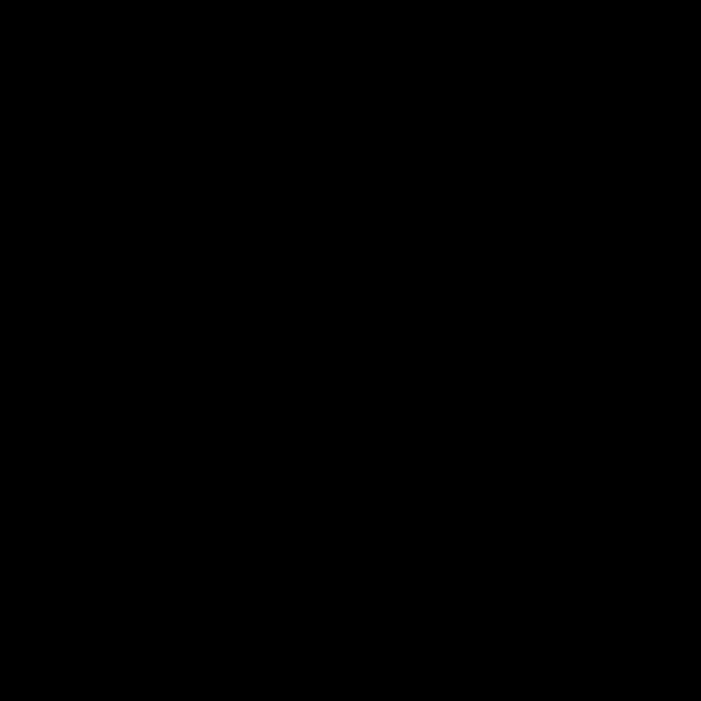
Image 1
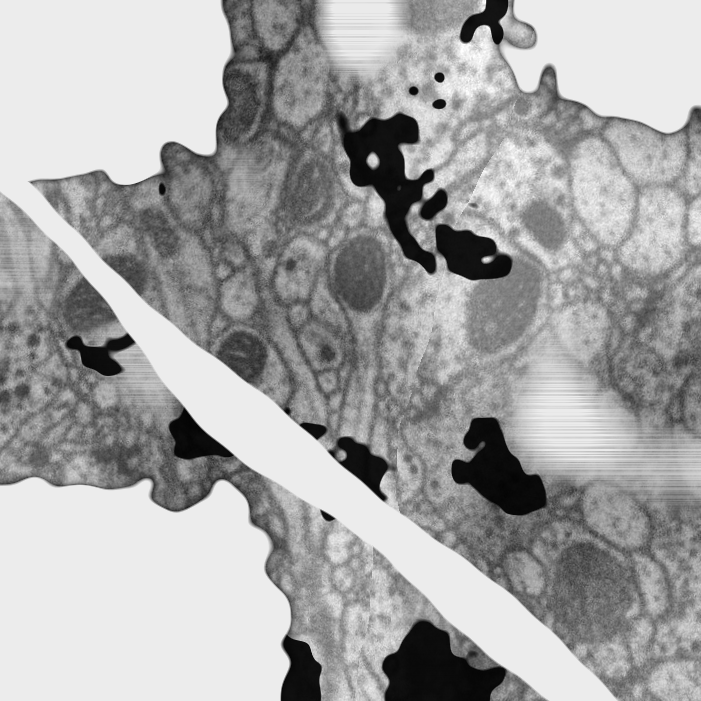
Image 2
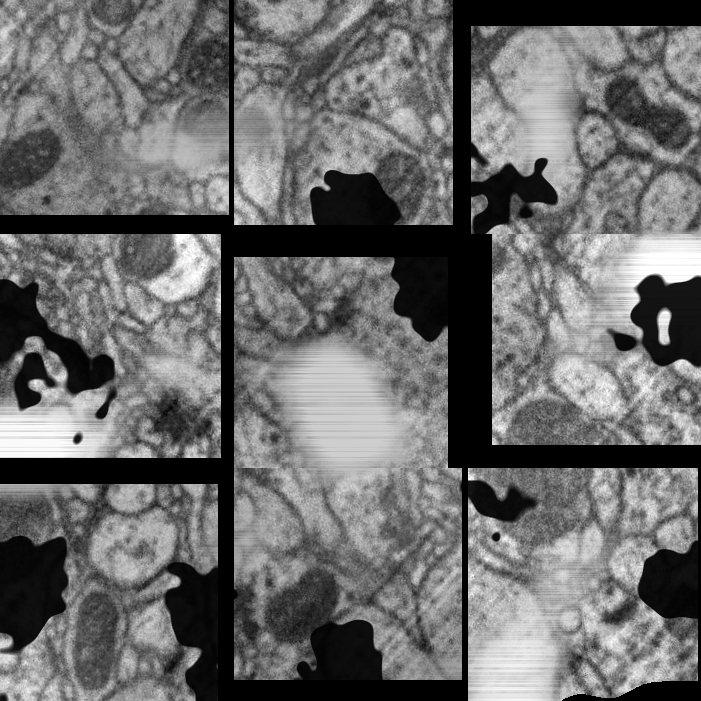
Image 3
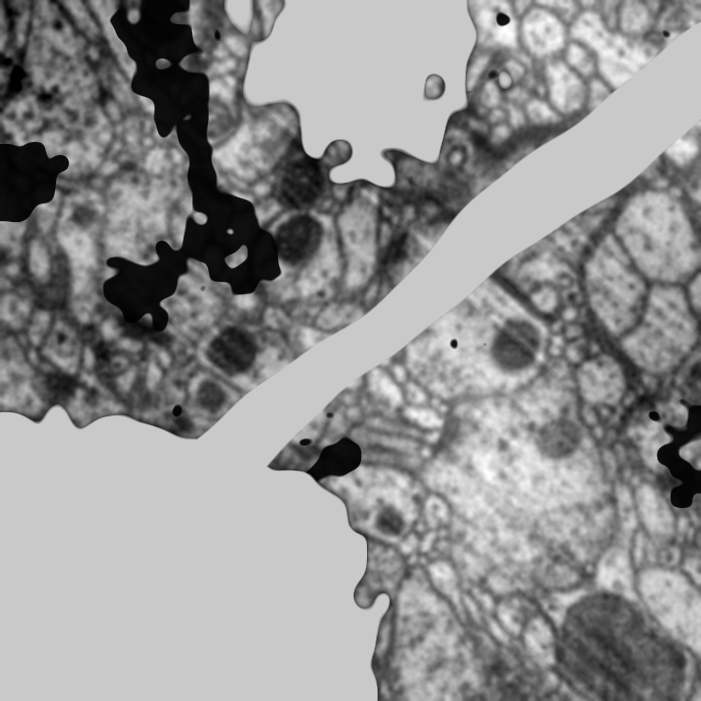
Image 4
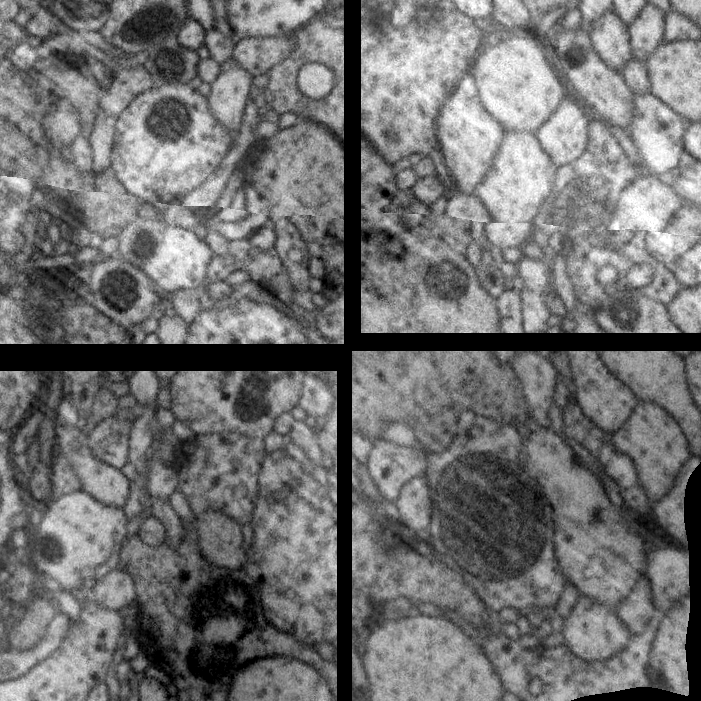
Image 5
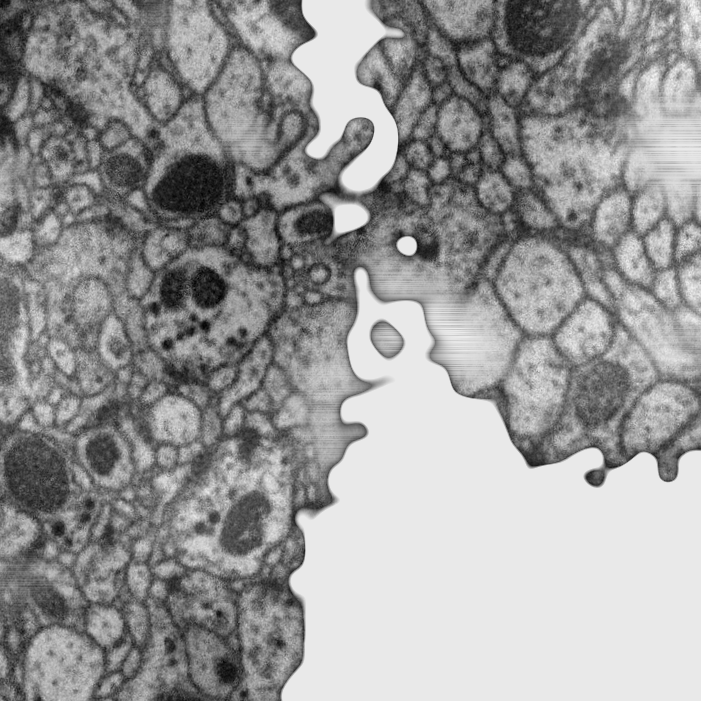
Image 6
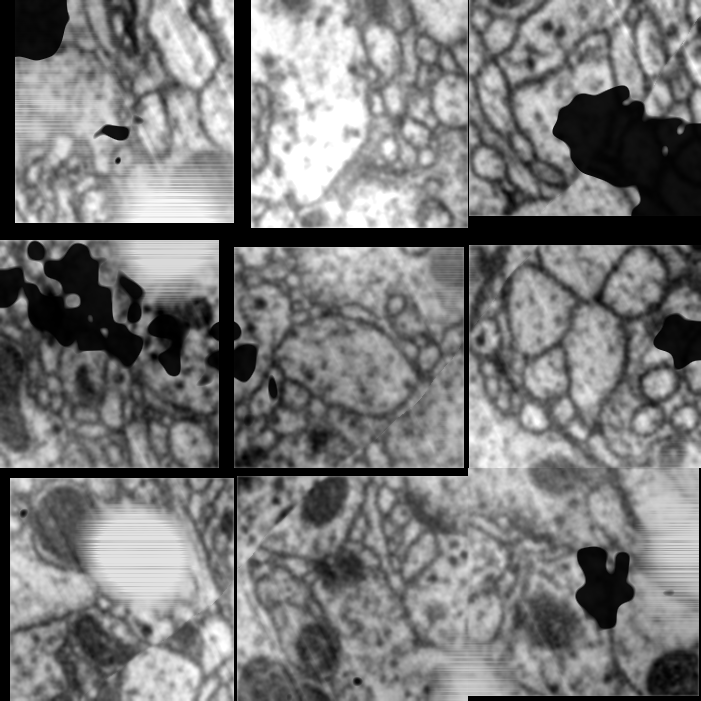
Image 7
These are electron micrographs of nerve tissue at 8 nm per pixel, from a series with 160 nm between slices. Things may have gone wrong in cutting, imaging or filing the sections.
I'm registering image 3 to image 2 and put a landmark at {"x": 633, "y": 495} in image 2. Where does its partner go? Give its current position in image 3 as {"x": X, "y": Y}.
{"x": 588, "y": 352}

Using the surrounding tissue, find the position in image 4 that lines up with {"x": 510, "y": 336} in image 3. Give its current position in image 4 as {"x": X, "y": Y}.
{"x": 580, "y": 520}

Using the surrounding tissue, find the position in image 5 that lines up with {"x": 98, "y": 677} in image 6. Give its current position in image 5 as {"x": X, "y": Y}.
{"x": 111, "y": 544}

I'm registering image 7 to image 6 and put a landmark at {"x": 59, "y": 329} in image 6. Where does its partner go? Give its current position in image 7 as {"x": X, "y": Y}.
{"x": 58, "y": 374}

